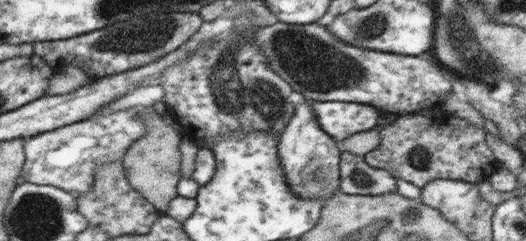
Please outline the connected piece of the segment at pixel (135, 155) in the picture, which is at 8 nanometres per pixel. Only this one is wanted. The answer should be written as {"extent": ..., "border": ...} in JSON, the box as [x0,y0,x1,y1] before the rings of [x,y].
{"extent":[124,107,181,212],"border":[[[153,107],[142,108],[138,112],[146,128],[143,138],[133,142],[131,148],[124,156],[127,181],[137,186],[137,191],[145,194],[145,198],[153,203],[159,210],[165,212],[169,204],[177,194],[177,182],[179,182],[179,168],[181,168],[181,152],[179,152],[179,134],[173,130],[173,126],[167,126],[163,117]]]}

